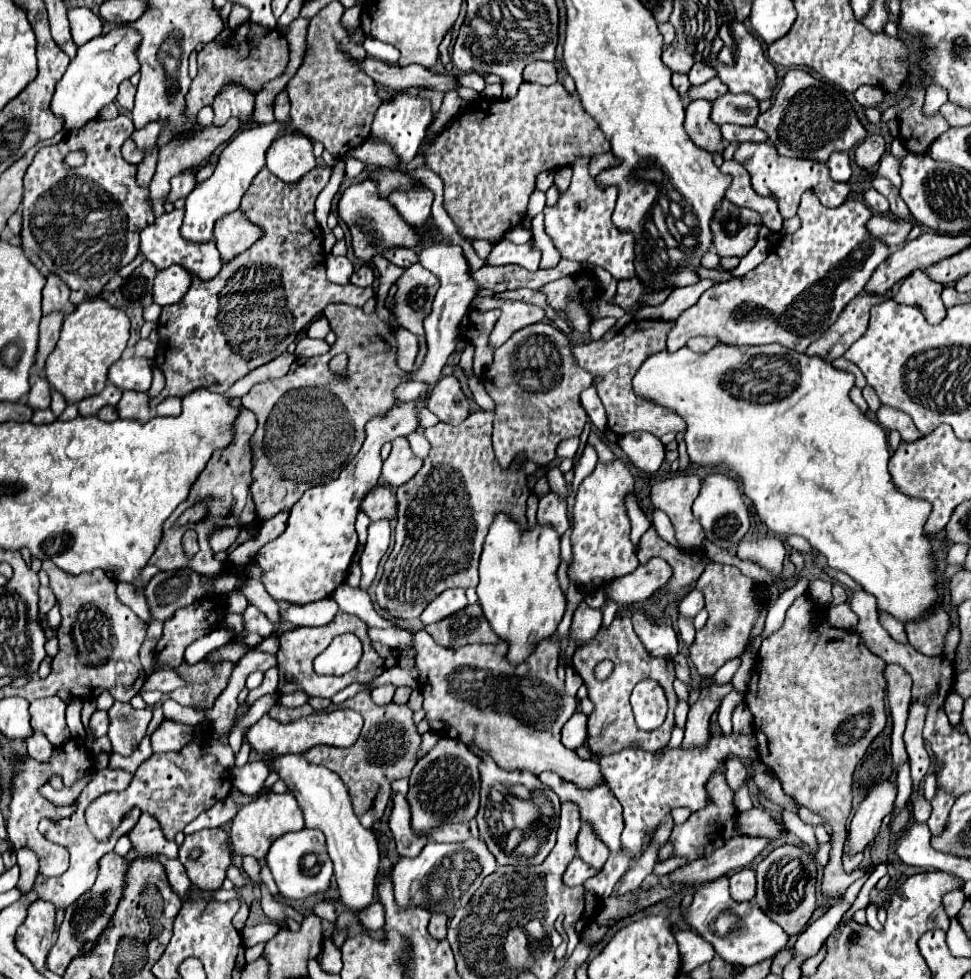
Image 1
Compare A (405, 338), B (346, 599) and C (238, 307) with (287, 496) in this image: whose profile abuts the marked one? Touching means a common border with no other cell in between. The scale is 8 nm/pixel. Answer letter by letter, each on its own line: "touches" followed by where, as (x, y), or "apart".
A: touches (395, 351)
B: apart
C: touches (330, 303)

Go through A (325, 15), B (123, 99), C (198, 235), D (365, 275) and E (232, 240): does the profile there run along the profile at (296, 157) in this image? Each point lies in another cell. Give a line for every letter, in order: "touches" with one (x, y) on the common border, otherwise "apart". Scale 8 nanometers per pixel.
A: touches (303, 134)
B: apart
C: touches (268, 148)
D: apart
E: apart

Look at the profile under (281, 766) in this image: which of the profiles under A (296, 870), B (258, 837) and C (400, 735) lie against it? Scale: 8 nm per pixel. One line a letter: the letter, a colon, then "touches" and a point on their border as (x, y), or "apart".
A: touches (325, 845)
B: touches (299, 807)
C: touches (342, 784)

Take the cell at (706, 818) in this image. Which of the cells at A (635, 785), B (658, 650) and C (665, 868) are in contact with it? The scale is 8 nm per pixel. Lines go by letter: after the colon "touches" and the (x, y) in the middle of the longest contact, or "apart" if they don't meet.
A: touches (705, 789)
B: apart
C: touches (681, 857)

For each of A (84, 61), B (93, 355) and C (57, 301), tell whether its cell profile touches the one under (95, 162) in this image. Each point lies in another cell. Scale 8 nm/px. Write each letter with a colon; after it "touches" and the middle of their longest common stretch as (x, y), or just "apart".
A: touches (84, 127)
B: touches (95, 297)
C: touches (59, 278)

